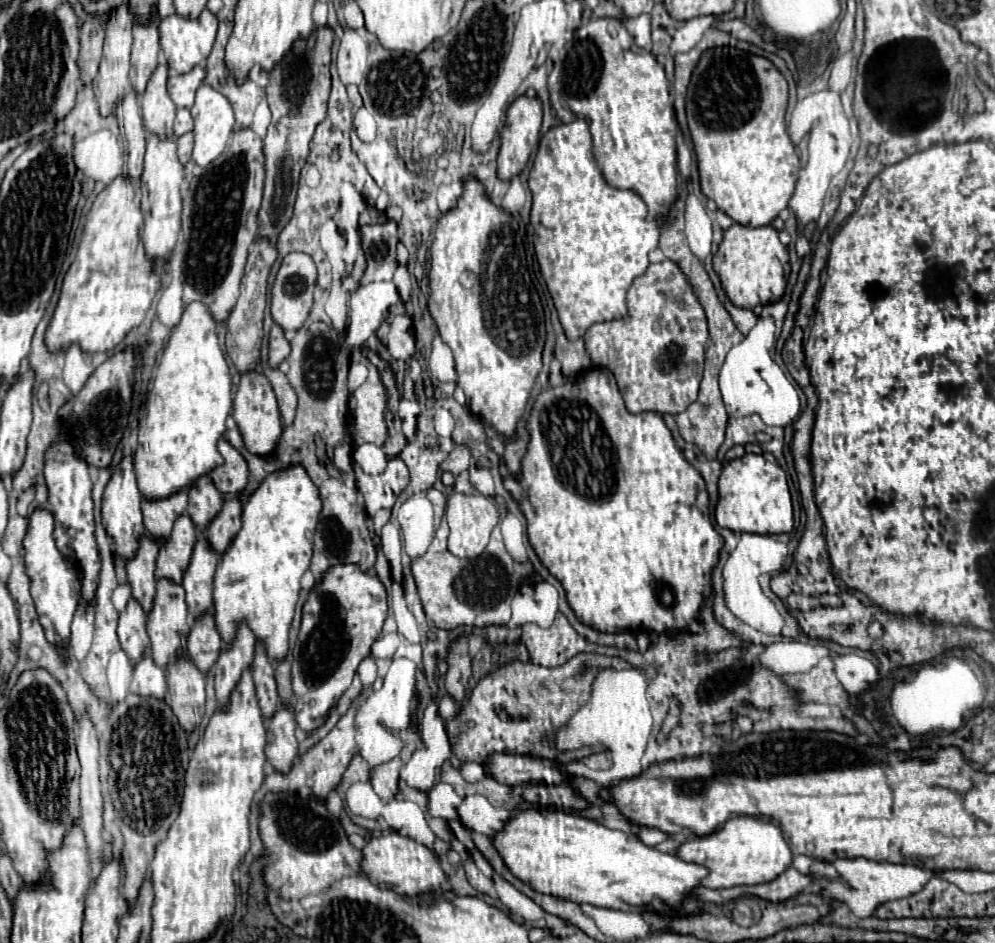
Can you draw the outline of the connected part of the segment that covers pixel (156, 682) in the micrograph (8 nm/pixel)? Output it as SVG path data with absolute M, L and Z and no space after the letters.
M149 651L133 667L131 691L137 695L145 695L145 697L159 697L159 699L165 697L167 683L165 683L163 669L153 661Z

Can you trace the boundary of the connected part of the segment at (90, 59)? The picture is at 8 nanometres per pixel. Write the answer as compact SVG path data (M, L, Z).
M95 13L87 15L87 19L83 21L83 27L81 27L81 55L79 55L83 83L93 83L97 77L103 39L105 39L103 19Z

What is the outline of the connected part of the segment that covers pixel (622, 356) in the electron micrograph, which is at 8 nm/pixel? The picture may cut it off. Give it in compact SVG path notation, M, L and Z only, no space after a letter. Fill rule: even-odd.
M661 261L637 277L627 291L628 313L619 321L595 323L585 333L587 353L595 367L613 371L631 413L683 413L699 393L705 345L709 339L705 311L675 261Z

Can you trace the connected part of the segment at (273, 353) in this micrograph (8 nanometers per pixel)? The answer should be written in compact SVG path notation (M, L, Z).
M275 323L275 325L271 327L271 333L269 333L269 365L271 365L273 369L277 369L277 365L279 365L283 359L287 359L289 351L291 351L289 341L285 339L283 329Z

